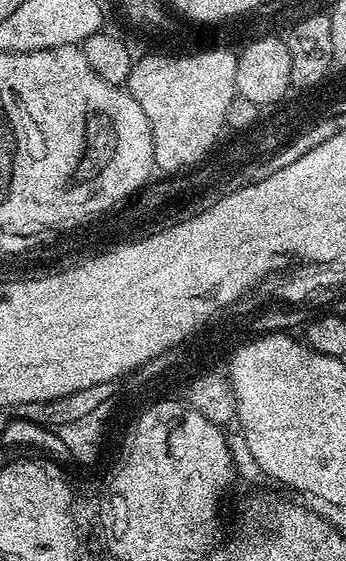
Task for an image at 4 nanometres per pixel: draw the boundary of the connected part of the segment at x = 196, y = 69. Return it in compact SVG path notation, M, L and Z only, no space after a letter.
M217 46L211 50L209 55L196 55L196 59L144 59L135 66L132 89L128 94L134 97L134 101L140 99L138 105L142 105L146 121L156 126L157 160L160 165L185 167L192 159L202 157L204 147L212 143L212 135L218 134L220 111L230 109L236 92L238 55L235 50L223 51Z

